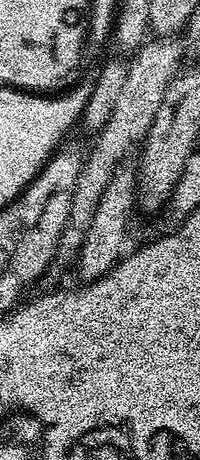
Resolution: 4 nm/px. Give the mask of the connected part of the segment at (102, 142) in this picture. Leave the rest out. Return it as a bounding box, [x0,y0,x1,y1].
[59,36,180,258]

